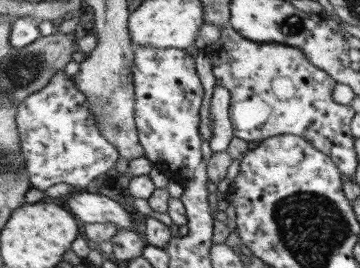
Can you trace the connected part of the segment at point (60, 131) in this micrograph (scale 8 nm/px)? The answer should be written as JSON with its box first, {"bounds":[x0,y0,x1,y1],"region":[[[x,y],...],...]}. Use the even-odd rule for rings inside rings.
{"bounds":[18,70,121,191],"region":[[[60,70],[50,83],[18,105],[21,153],[27,163],[31,185],[41,191],[58,183],[83,190],[97,177],[108,173],[121,157],[118,149],[98,129],[88,98],[77,88],[73,78],[66,77],[64,70]]]}

